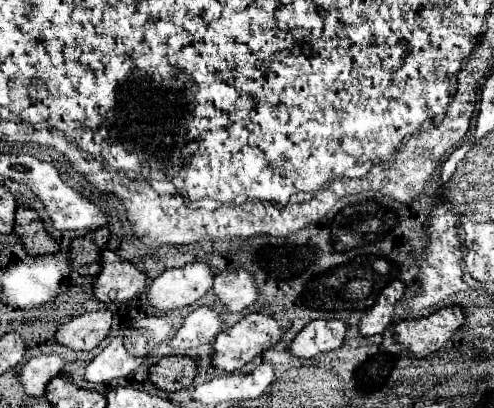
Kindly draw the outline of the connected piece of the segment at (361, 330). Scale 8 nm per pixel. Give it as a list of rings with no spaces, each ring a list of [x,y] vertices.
[[[378,300],[368,314],[358,322],[358,334],[360,336],[374,336],[384,332],[384,328],[390,324],[392,320],[392,312],[394,312],[394,304],[390,304],[388,300]]]

